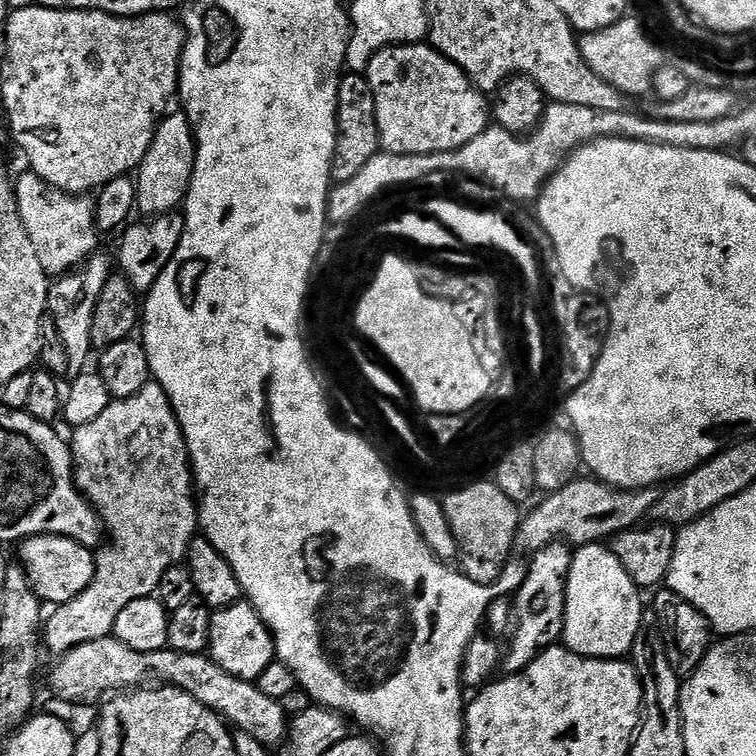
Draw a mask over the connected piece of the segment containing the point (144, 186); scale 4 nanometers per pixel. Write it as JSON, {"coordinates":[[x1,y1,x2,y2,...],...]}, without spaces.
{"coordinates":[[183,111,174,112,165,115,160,121,160,125,156,127,154,142,150,142,150,150,146,150,146,158,142,158,139,168,134,172,136,212,144,218,175,213,188,196,196,161,196,138,192,124]]}

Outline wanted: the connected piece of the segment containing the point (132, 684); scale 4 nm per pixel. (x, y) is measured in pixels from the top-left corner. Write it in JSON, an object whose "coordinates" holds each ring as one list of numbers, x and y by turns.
{"coordinates":[[111,635,74,646,57,660,60,661,53,666,48,684,64,704,99,705,109,694,149,688,177,688,202,702,202,706,216,713,236,732,253,736,259,744,280,746,288,735,290,720,284,715,280,701,266,698,266,694,256,689,253,681,226,674,226,670,222,670,222,666,218,666,207,654,178,654,169,647,157,652,139,652,130,650,126,642,118,642]]}

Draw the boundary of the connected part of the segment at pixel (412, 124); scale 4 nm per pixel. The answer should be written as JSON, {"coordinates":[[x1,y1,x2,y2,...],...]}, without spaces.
{"coordinates":[[431,43,397,44,373,52,366,73,374,94,374,110,378,118,380,147,399,156,421,156,435,152,452,152,474,142,478,134,490,127,490,104,485,93,474,87,472,80,450,58,437,52]]}

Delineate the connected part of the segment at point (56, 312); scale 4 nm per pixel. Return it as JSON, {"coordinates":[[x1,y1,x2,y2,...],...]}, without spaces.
{"coordinates":[[93,254,78,268,64,276,53,279,48,286,48,310,50,324,56,327,55,339,66,346,68,359,68,376,80,375,89,367,88,359,94,356,90,330,94,327,94,306,98,306,98,298,102,294,102,286,106,286,108,277,113,275,114,260,108,256]]}

